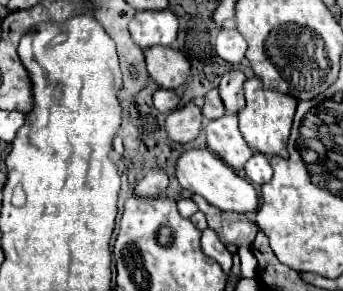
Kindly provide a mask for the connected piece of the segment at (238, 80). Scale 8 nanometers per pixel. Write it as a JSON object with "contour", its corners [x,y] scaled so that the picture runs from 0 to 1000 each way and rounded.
{"contour":[[[665,241],[653,261],[647,261],[647,282],[636,296],[641,309],[641,330],[647,330],[647,351],[659,364],[665,385],[688,392],[700,371],[711,371],[711,247],[706,241]]]}

